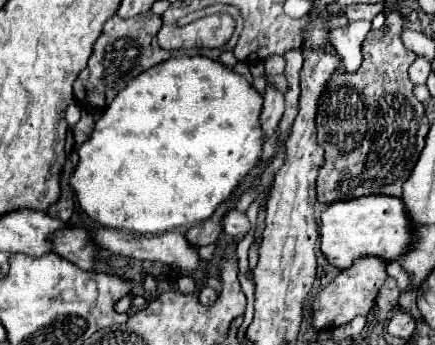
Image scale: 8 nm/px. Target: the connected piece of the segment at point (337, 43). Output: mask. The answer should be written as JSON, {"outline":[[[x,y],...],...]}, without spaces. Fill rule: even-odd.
{"outline":[[[353,21],[347,29],[331,31],[331,45],[343,61],[347,73],[355,73],[361,65],[361,45],[365,35],[371,31],[369,21]]]}

